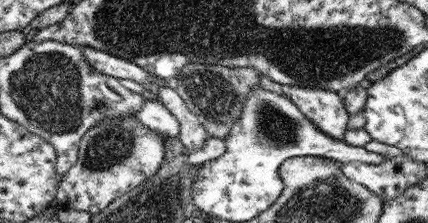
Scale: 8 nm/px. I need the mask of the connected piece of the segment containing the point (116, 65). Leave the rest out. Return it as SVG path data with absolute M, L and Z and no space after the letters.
M82 46L83 53L88 59L88 62L99 71L111 77L118 79L133 80L138 84L148 84L151 81L159 81L147 70L133 62L112 56L111 54L90 48L89 46Z

